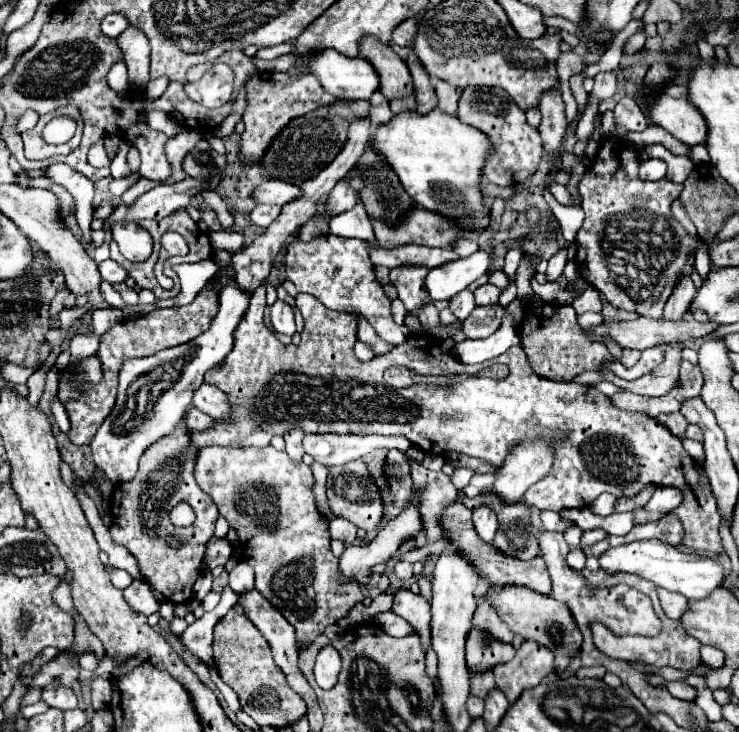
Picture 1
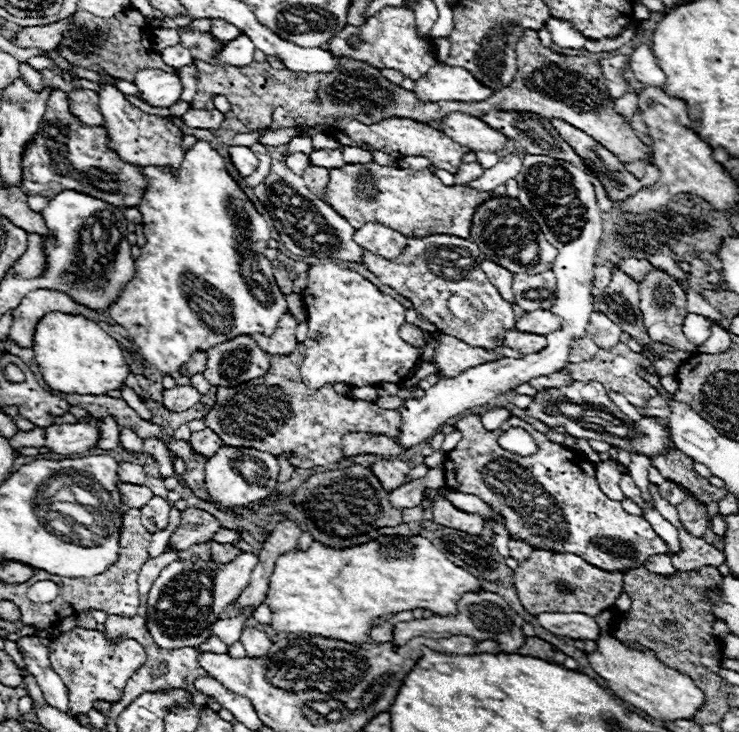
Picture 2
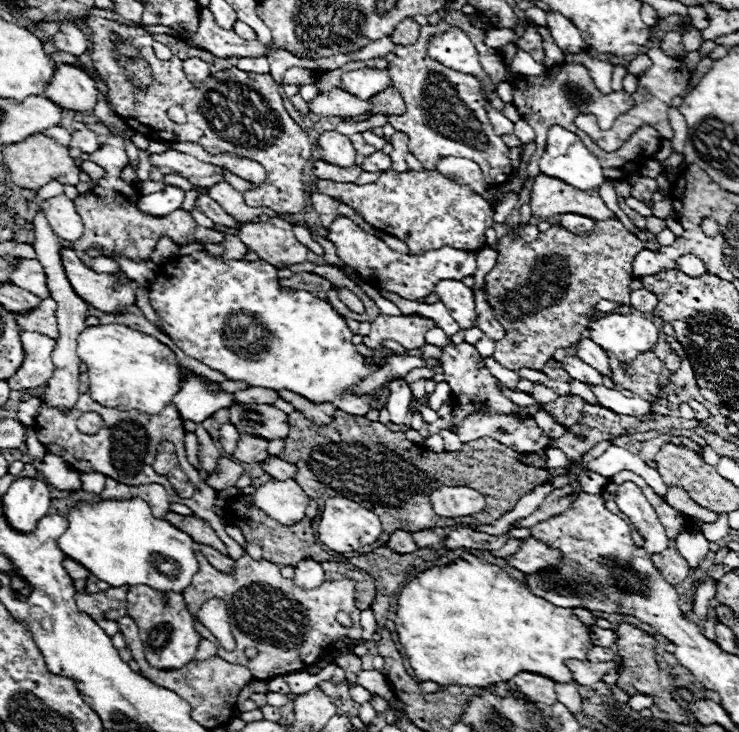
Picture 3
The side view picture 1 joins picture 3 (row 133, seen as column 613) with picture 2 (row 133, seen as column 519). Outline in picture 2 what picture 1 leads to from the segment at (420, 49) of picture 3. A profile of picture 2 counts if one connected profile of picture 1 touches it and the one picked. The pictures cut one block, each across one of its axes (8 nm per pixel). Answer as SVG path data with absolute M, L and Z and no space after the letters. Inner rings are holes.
M338 118L336 126L354 142L364 142L366 146L370 146L372 150L378 150L378 152L386 152L390 154L392 158L400 160L400 158L406 158L406 156L424 156L424 158L430 158L432 162L436 162L436 166L440 166L442 170L448 170L448 172L456 172L458 166L462 164L462 156L468 152L464 146L456 144L454 140L450 140L444 132L438 132L434 128L430 128L428 124L422 124L422 122L416 122L416 120L408 120L408 118L386 118L378 124L372 124L372 126L366 126L354 118Z

